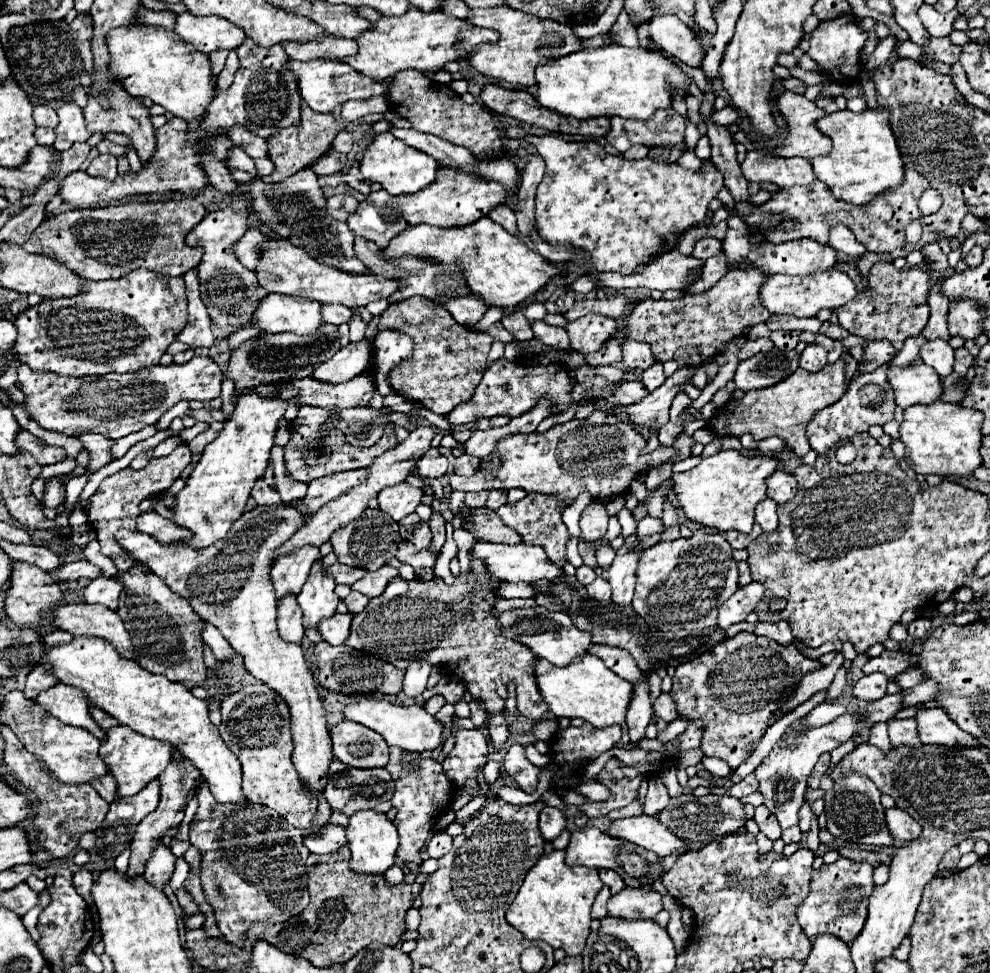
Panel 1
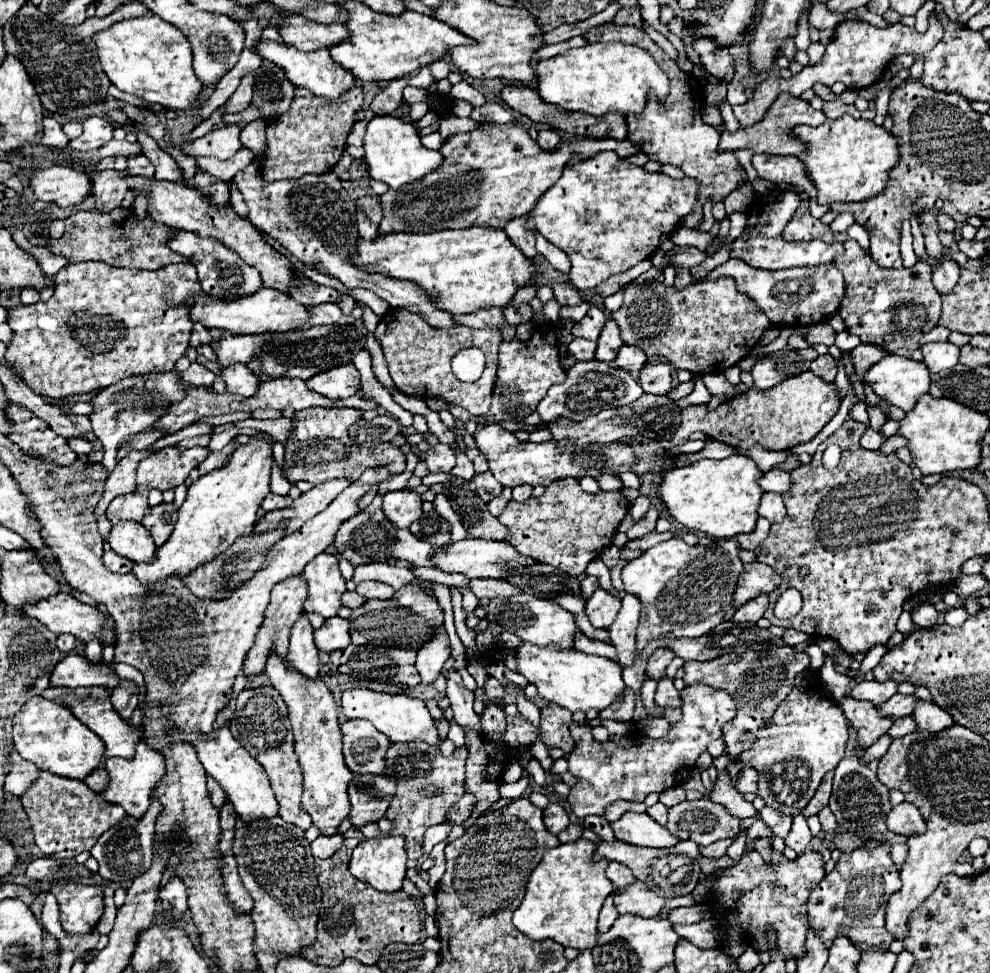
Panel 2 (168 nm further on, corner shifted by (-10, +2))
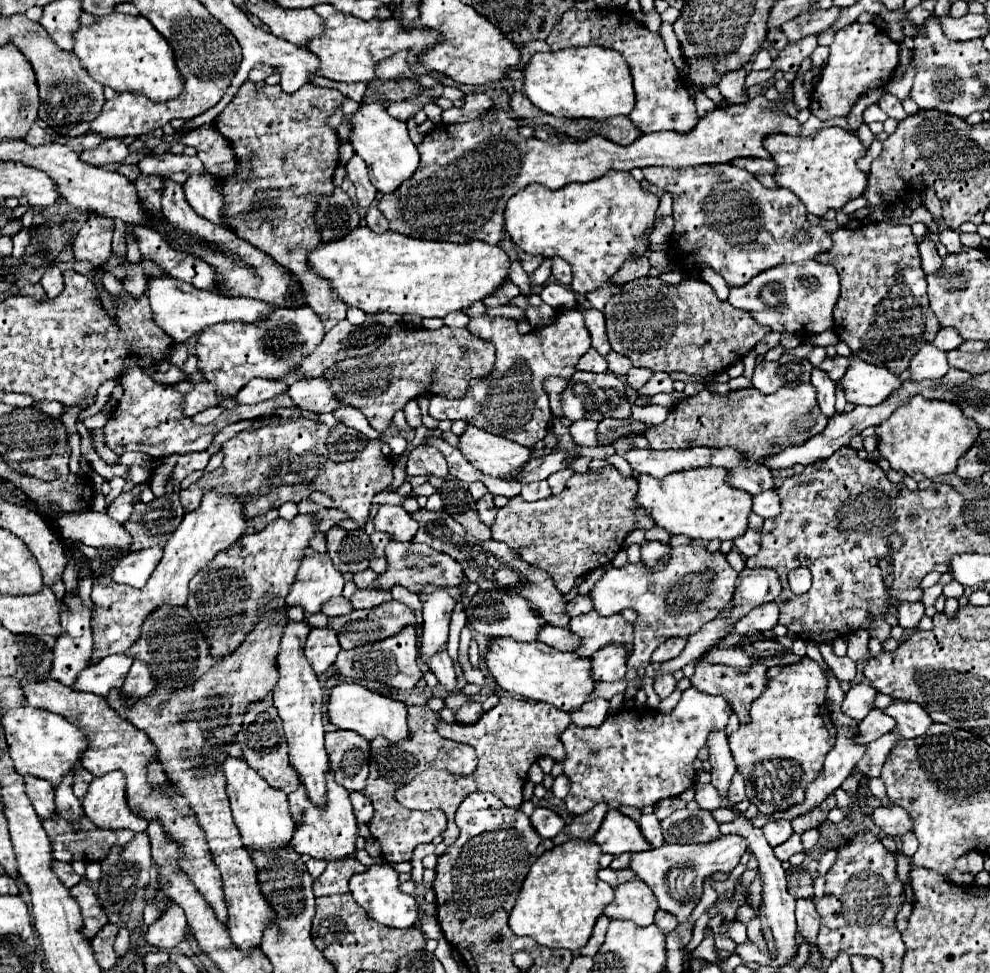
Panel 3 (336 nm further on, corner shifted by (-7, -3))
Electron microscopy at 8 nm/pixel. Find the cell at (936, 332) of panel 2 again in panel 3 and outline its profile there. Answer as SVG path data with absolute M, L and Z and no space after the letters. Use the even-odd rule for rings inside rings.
M944 327L940 329L940 333L936 335L934 339L934 345L942 351L952 351L952 349L958 349L960 343L964 343L964 339L960 337L958 331L952 331L952 327Z

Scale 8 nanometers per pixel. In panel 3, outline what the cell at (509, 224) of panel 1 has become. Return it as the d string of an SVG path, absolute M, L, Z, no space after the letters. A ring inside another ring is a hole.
M514 247L516 249L516 253L520 255L520 259L522 259L522 269L530 275L530 273L534 273L540 265L542 265L542 257L534 257L534 255L528 255L528 253L524 253L524 251L520 251L518 247Z

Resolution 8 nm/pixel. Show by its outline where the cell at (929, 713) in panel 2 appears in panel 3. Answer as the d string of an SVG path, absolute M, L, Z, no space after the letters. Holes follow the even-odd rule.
M894 699L884 709L884 713L890 715L892 719L896 719L894 733L898 733L906 739L920 737L932 725L932 719L928 717L928 713L918 703L912 703L912 701L896 701Z

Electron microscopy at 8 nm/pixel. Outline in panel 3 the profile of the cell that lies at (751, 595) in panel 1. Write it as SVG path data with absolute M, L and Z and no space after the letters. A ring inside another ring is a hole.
M764 603L760 607L752 609L748 615L744 615L736 623L734 631L746 635L748 631L768 631L768 629L774 629L776 623L778 623L778 613L780 611L778 611L776 603Z

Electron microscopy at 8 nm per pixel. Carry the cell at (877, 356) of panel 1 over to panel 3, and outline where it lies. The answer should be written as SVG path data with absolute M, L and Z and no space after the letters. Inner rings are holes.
M826 357L820 365L818 365L818 369L820 371L824 371L824 373L828 373L828 377L832 379L832 381L838 381L842 375L844 375L844 371L848 369L848 363L850 363L850 359L852 357Z

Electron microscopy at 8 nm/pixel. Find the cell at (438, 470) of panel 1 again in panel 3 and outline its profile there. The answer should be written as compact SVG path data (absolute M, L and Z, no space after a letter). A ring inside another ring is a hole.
M426 443L418 445L416 449L410 451L408 461L406 461L406 473L408 475L436 475L436 477L446 477L448 475L448 465L444 455Z

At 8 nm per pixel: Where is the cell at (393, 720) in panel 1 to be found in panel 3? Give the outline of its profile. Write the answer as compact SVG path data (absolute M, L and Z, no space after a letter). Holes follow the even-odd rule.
M338 683L330 691L328 699L328 721L336 725L338 729L350 729L360 733L364 739L374 737L386 737L388 741L402 741L408 739L408 723L406 723L406 705L400 701L394 701L390 697L384 697L380 693L374 693L362 685L356 683Z

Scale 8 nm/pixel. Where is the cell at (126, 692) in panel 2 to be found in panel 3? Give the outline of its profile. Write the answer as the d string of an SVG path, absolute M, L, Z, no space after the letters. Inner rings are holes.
M138 659L134 661L124 685L122 685L122 691L126 695L128 701L132 699L140 699L148 693L154 691L154 679L152 679L152 671L148 671L148 665L146 663L140 663Z

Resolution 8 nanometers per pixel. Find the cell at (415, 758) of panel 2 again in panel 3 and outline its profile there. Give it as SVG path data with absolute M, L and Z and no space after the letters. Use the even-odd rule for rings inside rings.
M408 707L408 731L412 731L412 739L404 739L404 743L388 743L388 739L372 739L370 741L370 775L364 795L372 801L376 813L368 821L372 837L380 843L382 855L388 863L410 861L412 851L432 841L436 835L444 833L446 829L446 815L444 811L424 813L424 811L410 811L402 807L394 793L400 787L396 779L412 779L414 775L426 769L448 769L452 773L470 775L476 769L476 751L468 745L444 739L436 733L436 721L440 715L432 709L424 707Z

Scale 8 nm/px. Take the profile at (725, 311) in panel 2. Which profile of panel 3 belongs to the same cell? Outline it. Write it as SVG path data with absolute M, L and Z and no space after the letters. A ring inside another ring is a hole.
M658 277L626 283L608 299L604 317L606 333L616 353L626 355L634 367L666 373L722 373L770 333L770 327L758 325L748 311L740 311L728 301L718 301L706 281L692 277L684 277L678 285L662 283Z

